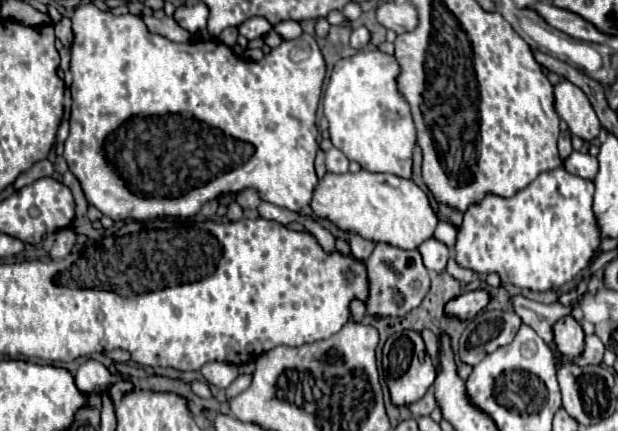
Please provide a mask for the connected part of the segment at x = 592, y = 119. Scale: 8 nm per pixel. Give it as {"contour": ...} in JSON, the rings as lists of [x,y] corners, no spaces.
{"contour":[[[562,79],[554,85],[554,107],[560,119],[564,119],[570,131],[584,141],[592,141],[600,133],[600,121],[584,95],[584,91],[570,81]]]}

